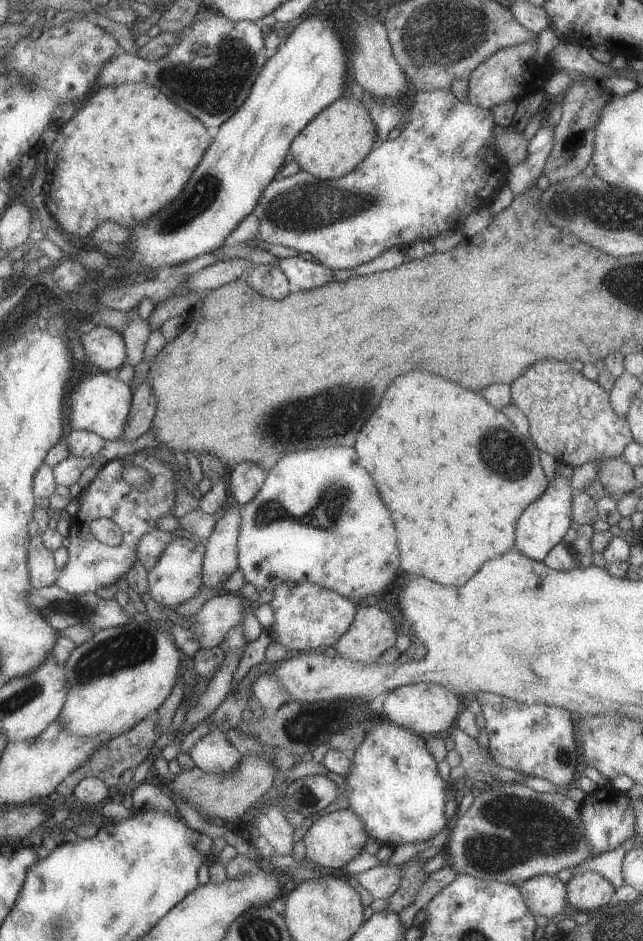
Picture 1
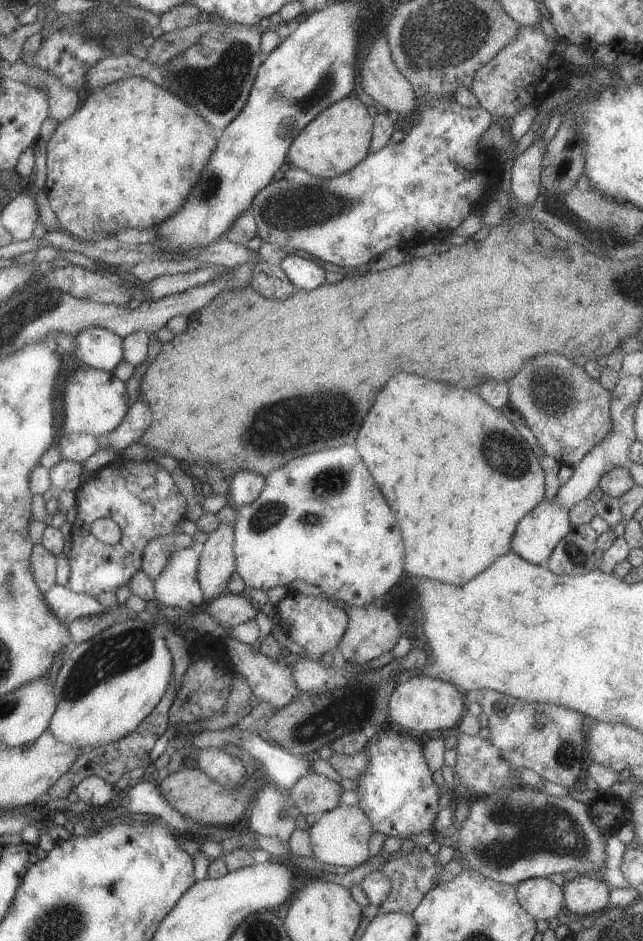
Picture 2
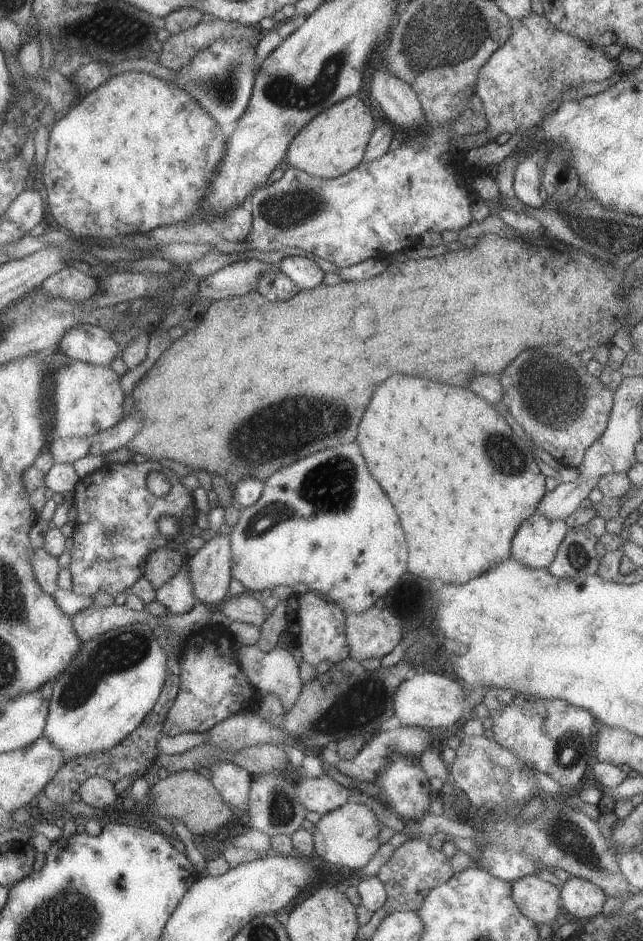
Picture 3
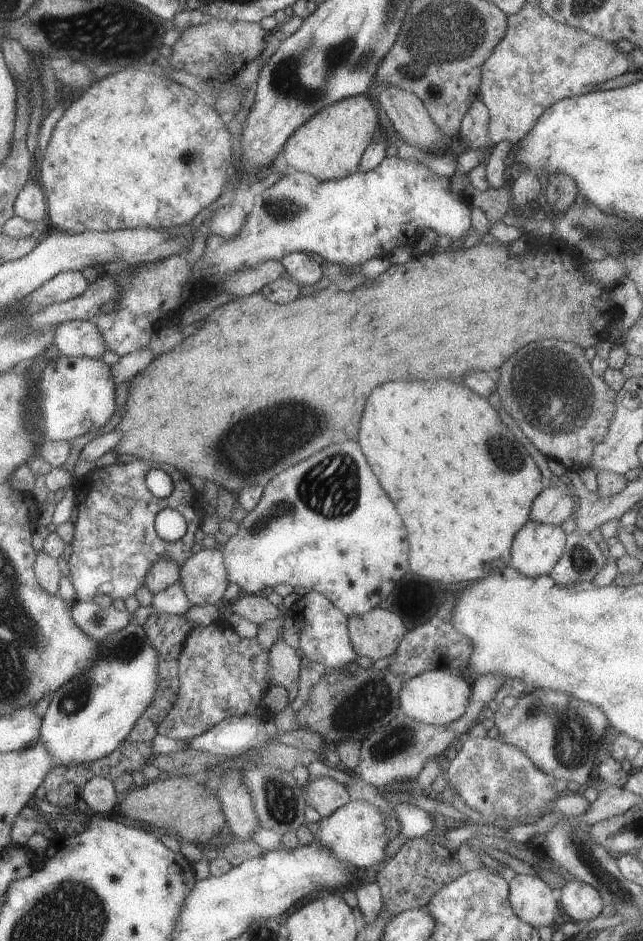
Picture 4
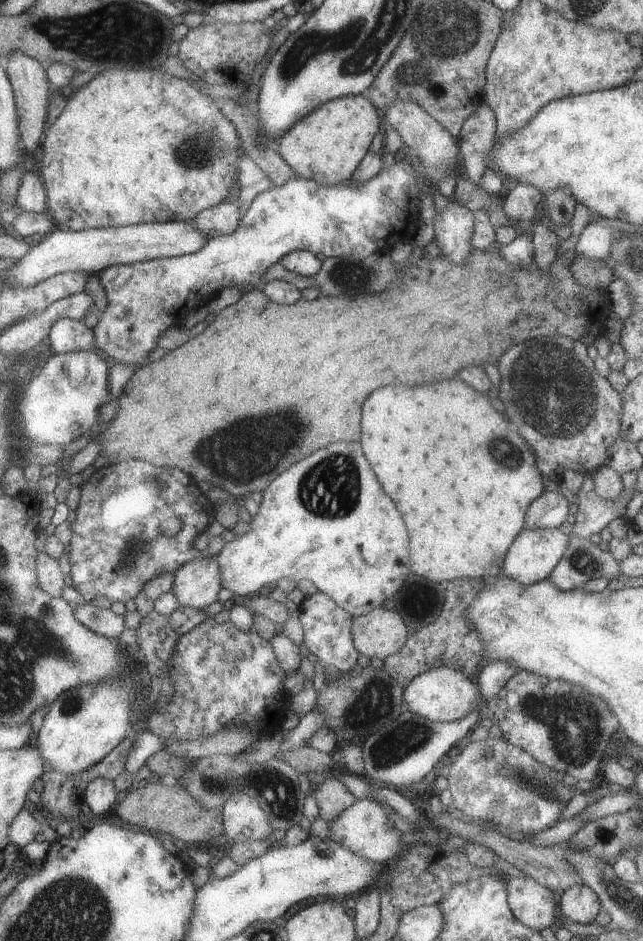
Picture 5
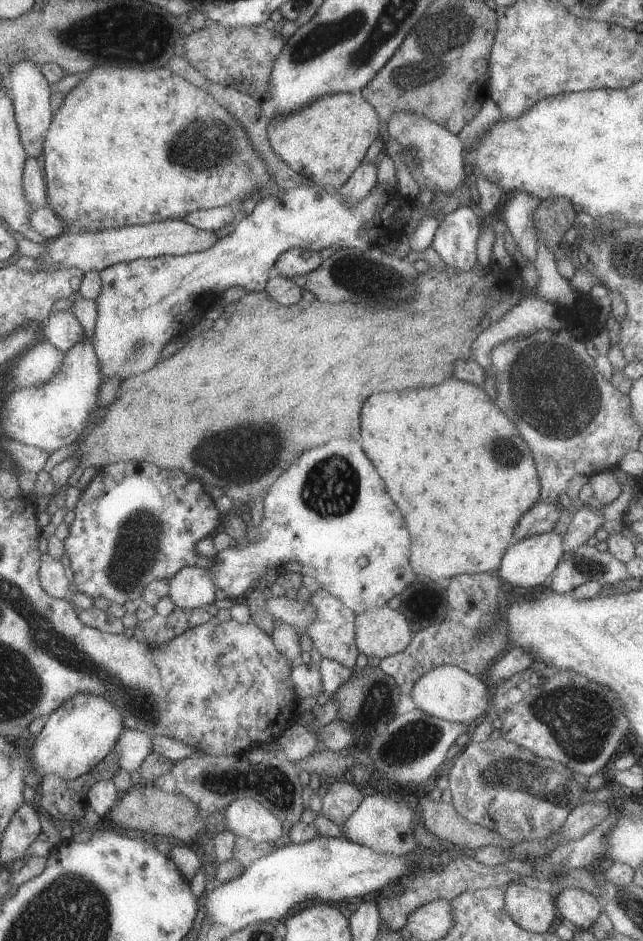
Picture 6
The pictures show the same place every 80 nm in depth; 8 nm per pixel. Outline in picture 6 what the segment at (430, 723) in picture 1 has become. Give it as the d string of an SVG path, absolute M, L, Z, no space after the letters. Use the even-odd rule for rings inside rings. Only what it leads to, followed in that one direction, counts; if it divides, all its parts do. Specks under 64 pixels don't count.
M443 665L420 676L409 696L414 706L428 715L452 723L474 725L478 723L475 718L485 715L490 708L491 689L484 678L470 675L455 665Z

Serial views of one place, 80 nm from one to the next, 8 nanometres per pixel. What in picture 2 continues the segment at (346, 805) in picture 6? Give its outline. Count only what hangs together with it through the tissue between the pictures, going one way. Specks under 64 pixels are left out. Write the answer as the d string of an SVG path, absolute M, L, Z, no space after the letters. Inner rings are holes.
M311 772L298 778L288 793L300 813L306 815L321 814L338 807L343 790L333 779Z

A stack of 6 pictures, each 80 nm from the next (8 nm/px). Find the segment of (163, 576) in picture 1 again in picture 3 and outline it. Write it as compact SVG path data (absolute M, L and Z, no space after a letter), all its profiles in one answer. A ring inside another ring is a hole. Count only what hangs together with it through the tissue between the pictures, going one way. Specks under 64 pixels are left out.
M186 560L180 570L156 590L156 600L165 608L165 613L174 615L186 613L198 603L193 596Z

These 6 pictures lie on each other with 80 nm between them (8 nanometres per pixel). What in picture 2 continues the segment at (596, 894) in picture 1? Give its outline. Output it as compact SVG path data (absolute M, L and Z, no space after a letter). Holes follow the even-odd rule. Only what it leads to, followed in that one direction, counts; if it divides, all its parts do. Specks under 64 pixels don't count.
M576 875L562 885L564 908L579 918L591 917L605 908L609 890L603 881Z

